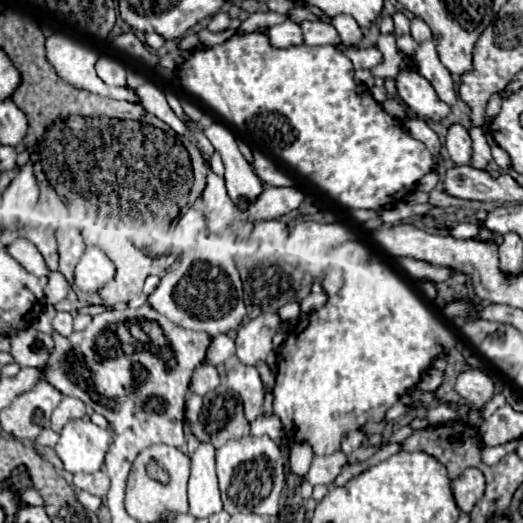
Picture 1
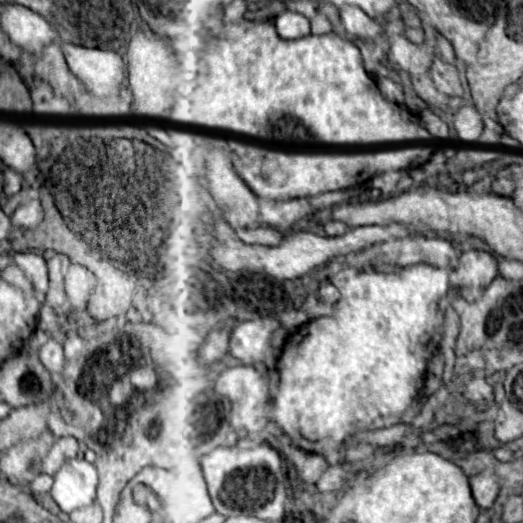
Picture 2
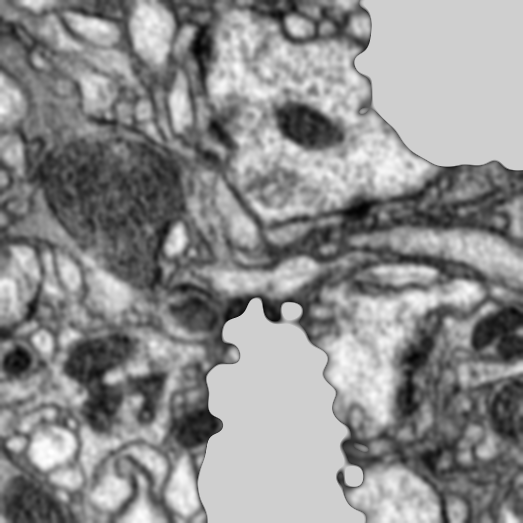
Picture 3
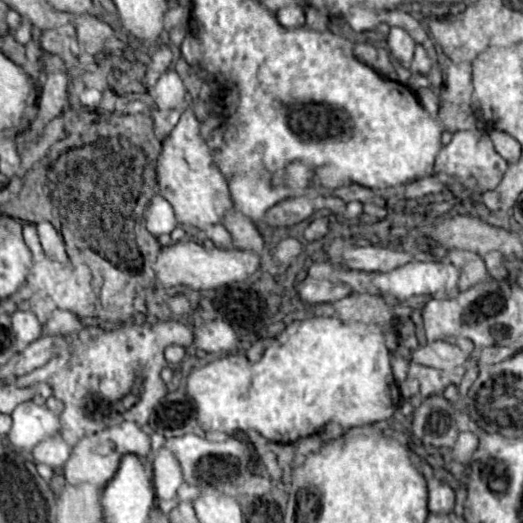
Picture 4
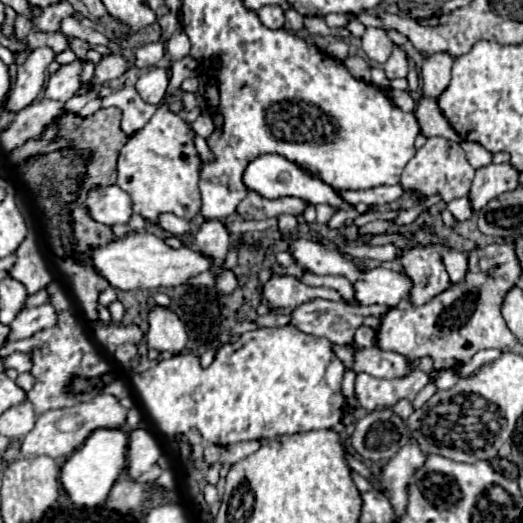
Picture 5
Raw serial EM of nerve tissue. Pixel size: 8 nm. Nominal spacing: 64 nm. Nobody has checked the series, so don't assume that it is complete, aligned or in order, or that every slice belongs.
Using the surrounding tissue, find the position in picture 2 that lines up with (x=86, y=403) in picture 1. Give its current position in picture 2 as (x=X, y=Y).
(x=79, y=441)

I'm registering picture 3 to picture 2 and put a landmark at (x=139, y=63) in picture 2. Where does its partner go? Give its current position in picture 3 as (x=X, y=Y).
(x=143, y=29)

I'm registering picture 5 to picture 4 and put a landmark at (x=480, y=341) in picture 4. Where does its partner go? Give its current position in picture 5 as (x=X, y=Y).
(x=441, y=356)

